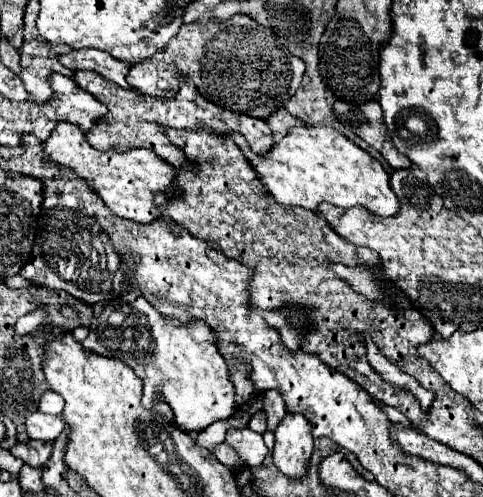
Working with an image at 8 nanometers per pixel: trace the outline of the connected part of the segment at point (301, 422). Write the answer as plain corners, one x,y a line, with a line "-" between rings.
285,416
275,430
273,464
289,478
303,478
309,468
311,452
313,436
305,416

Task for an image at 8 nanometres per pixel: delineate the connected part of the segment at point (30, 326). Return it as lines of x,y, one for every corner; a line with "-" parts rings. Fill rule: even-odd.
43,306
43,308
19,318
15,324
15,330
17,330
17,334
39,334
45,318
47,318
47,310

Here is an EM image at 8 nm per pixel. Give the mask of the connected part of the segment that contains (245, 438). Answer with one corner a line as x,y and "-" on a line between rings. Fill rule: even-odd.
229,428
225,442
235,448
235,452
239,454
239,458
243,460
245,466
249,468
261,468
265,456
269,454
263,436
245,428

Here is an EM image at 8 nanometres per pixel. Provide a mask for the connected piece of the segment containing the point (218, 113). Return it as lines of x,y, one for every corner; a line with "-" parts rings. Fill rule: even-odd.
89,70
75,72
75,82
79,86
83,86
83,90
93,94
101,104
105,104
109,108
109,116
99,120
99,124
91,132
87,132
89,144
97,150
127,152
133,148
147,148
147,150
153,150
157,156
161,156
165,162
169,162
173,168
189,168
191,170
191,160
187,160
187,156
177,146
173,146
169,142
163,128
169,126
169,128
193,130
193,128
205,128
207,126
211,132
221,134
221,136
231,136
233,132
239,132
247,138
247,144
259,156
265,156
275,144
273,132
265,120
251,118
245,114
235,114
231,110
223,110
223,108
211,104
209,100
205,100
199,94
194,83
190,80
181,84
177,98
171,98
171,100
169,98
141,96
139,92
125,90
125,88
117,86
115,82
109,82
103,76
99,76
97,72
89,72

